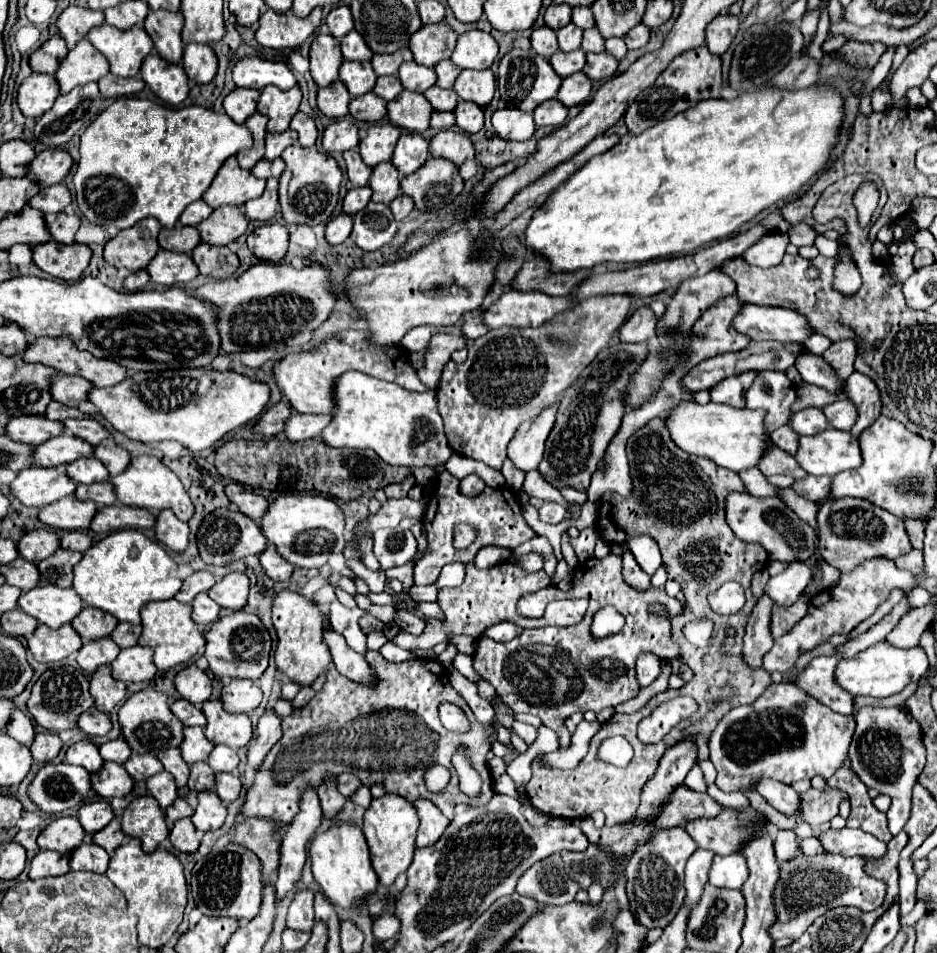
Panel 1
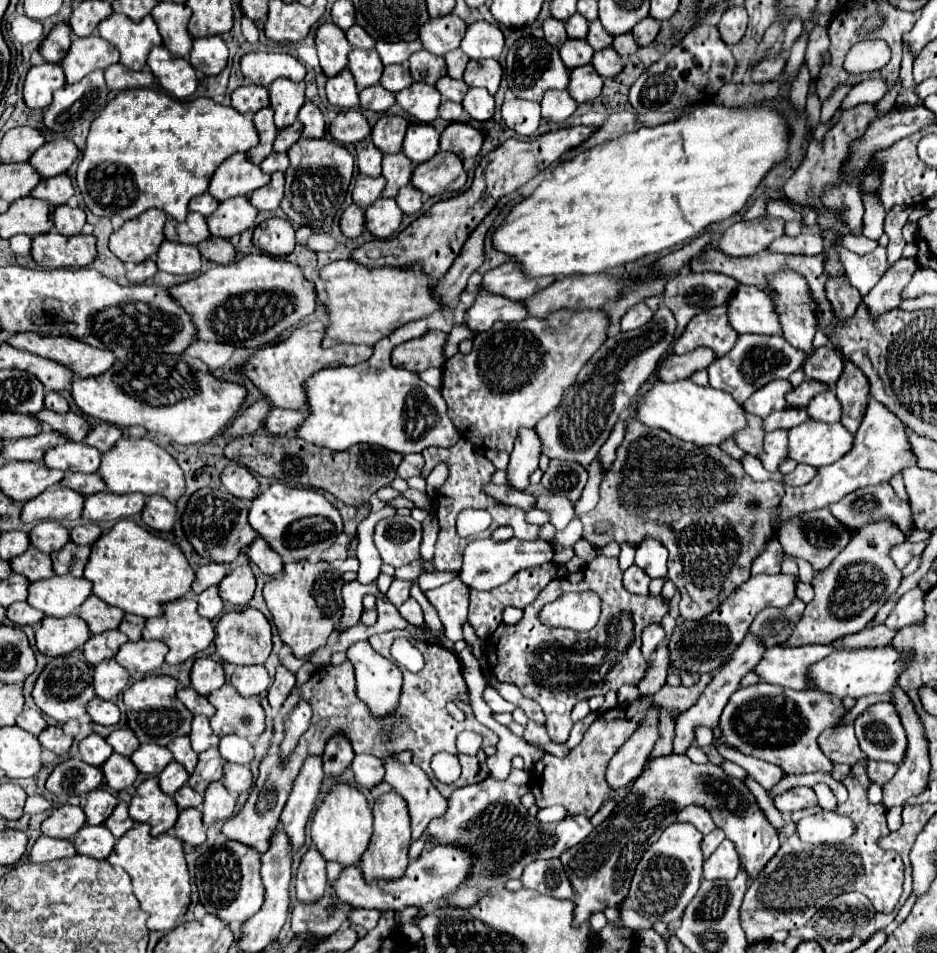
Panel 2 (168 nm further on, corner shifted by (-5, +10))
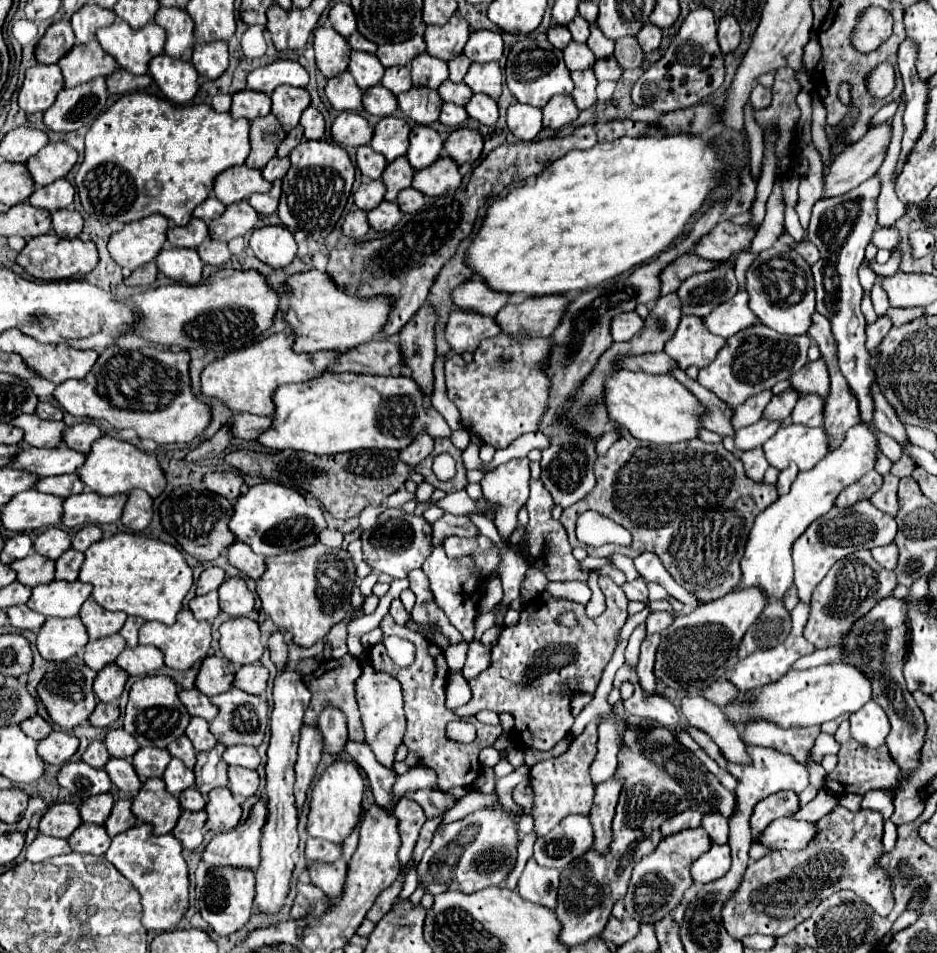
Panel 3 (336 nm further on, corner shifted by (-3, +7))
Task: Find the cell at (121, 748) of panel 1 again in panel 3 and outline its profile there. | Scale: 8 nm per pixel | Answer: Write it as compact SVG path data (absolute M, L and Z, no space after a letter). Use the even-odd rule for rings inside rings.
M112 729L112 731L108 731L104 743L108 747L108 753L112 757L120 757L120 759L130 759L138 751L136 739L130 733L126 733L124 729Z

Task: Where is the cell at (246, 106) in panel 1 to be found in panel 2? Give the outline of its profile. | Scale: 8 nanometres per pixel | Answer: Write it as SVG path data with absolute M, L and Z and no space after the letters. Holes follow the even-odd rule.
M244 84L232 92L232 108L236 108L240 114L252 116L258 110L270 106L268 100L268 88L256 86L256 84Z

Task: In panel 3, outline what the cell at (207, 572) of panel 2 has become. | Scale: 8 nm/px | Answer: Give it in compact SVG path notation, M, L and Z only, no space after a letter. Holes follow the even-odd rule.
M210 567L206 571L202 571L202 575L198 577L198 585L196 585L196 595L206 595L214 589L218 589L224 581L224 569L220 567Z

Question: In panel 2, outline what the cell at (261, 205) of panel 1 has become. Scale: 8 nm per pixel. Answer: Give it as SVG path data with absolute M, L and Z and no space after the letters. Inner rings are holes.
M274 172L272 182L268 186L264 186L260 190L254 190L250 194L250 202L258 210L276 210L280 206L282 194L284 194L284 174Z

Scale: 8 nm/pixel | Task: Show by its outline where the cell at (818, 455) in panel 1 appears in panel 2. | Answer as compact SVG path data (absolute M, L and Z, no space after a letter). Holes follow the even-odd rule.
M808 420L788 430L788 458L814 468L820 468L820 462L808 460L824 460L824 466L828 466L852 448L852 440L854 436L840 422L824 424Z

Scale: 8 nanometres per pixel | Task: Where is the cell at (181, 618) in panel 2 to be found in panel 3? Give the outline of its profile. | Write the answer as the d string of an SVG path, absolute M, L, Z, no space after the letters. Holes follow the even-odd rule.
M180 609L176 623L174 625L160 625L160 623L144 623L140 627L140 643L142 645L154 645L158 647L164 657L166 657L166 665L178 671L186 671L190 669L196 661L202 661L210 649L210 623L208 621L198 621L194 619L194 615L190 613L190 609Z

